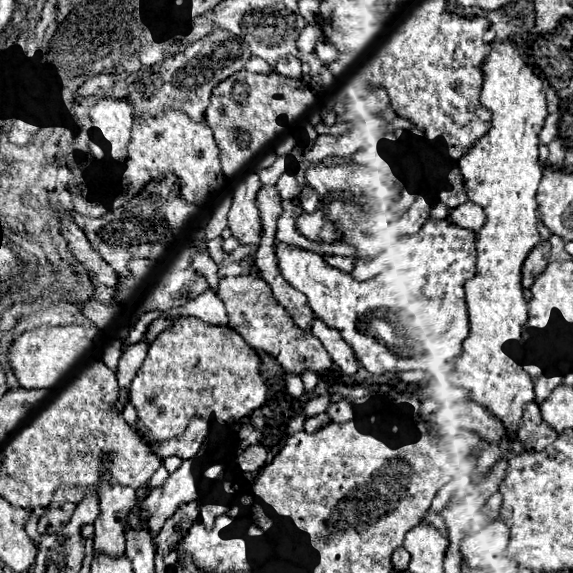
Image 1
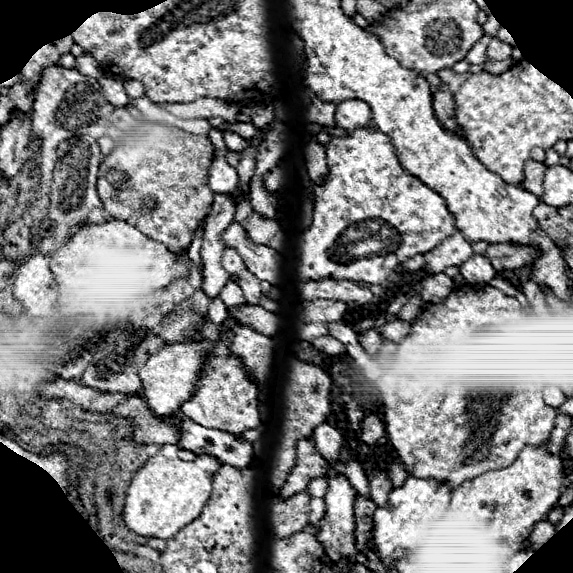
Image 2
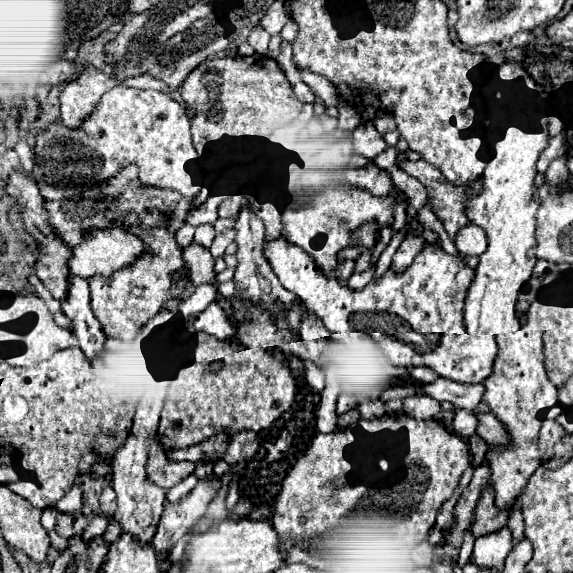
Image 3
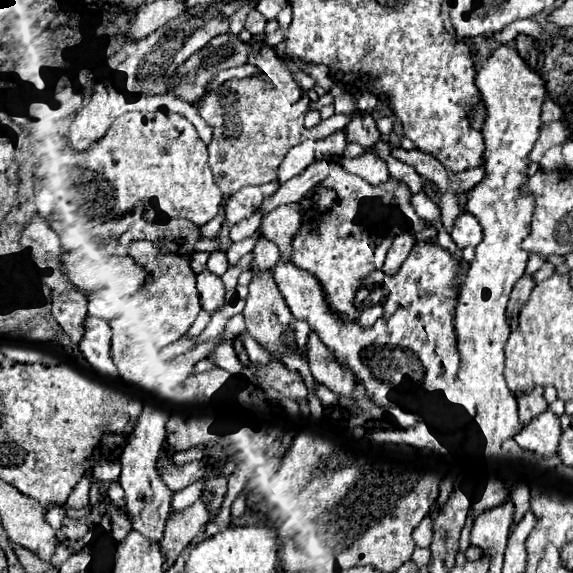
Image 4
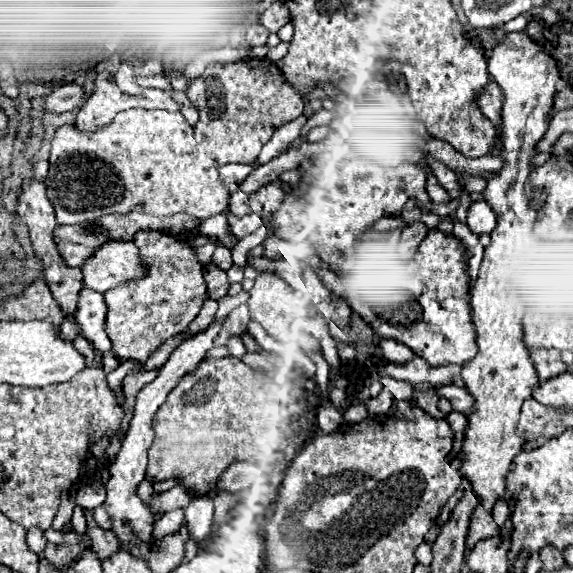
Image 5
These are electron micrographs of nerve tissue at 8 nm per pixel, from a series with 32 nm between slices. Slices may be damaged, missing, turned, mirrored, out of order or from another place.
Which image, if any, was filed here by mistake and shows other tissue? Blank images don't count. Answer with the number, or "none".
none

